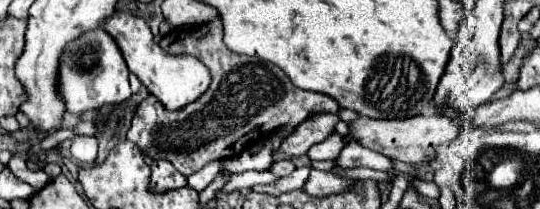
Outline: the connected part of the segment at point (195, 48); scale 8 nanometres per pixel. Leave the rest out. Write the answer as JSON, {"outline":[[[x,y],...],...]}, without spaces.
{"outline":[[[216,17],[210,23],[204,23],[202,27],[182,27],[170,31],[162,41],[160,47],[164,51],[170,51],[172,55],[192,55],[200,59],[212,73],[212,85],[210,89],[192,105],[186,105],[182,111],[166,111],[154,95],[148,95],[134,113],[132,127],[128,129],[128,139],[136,143],[144,155],[162,155],[162,159],[168,159],[182,175],[190,177],[192,173],[200,171],[206,163],[216,161],[216,159],[228,159],[234,155],[240,155],[248,145],[254,145],[262,139],[268,139],[274,131],[280,127],[298,127],[302,121],[316,113],[336,113],[340,107],[336,107],[336,101],[328,95],[314,93],[314,91],[304,91],[288,79],[286,73],[280,71],[280,67],[256,59],[256,57],[246,57],[232,53],[224,41],[222,41],[222,21]]]}

